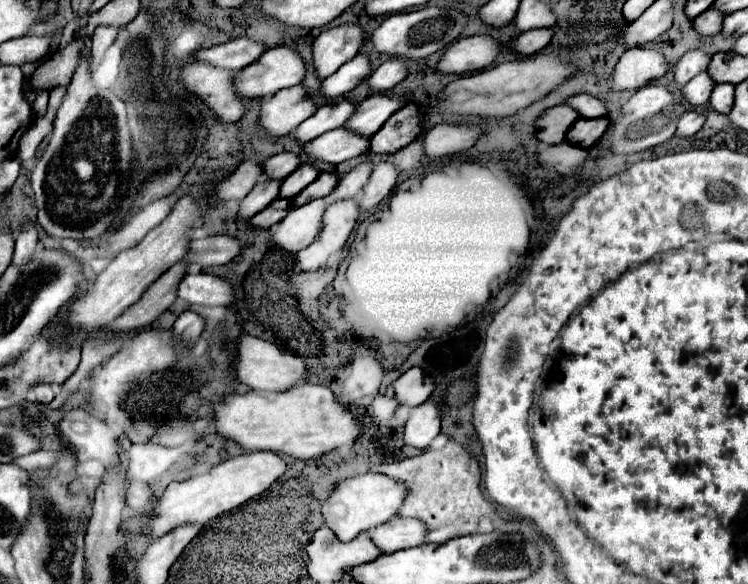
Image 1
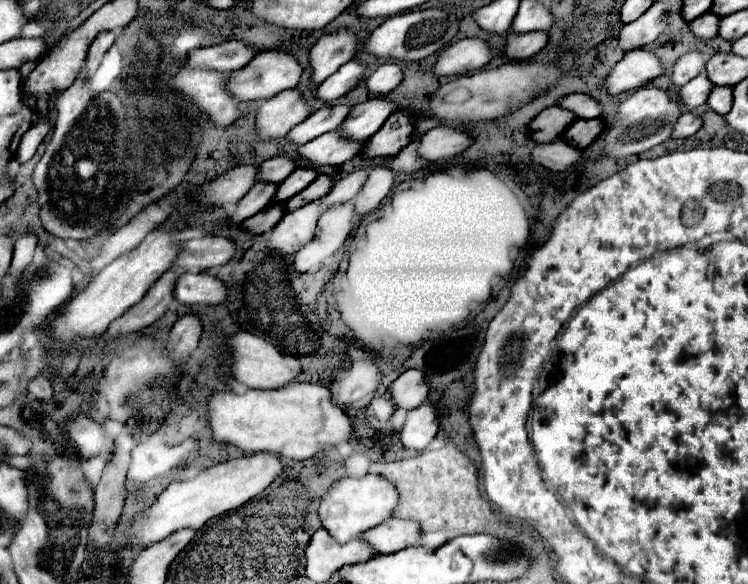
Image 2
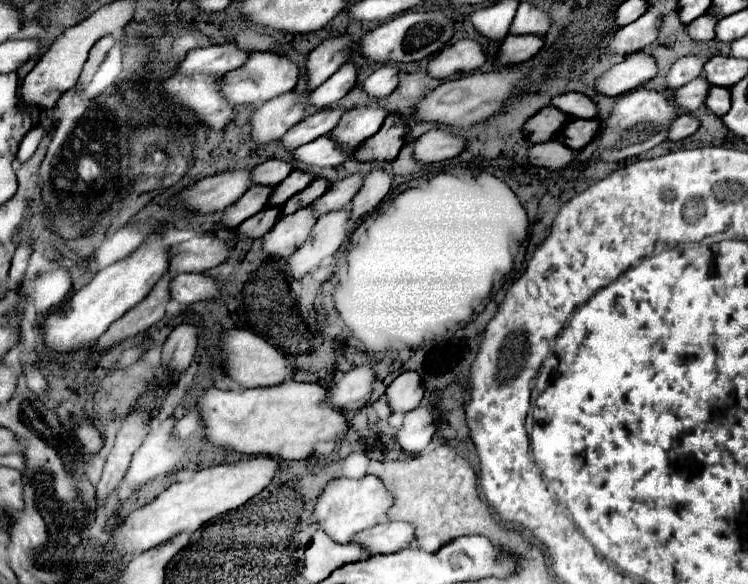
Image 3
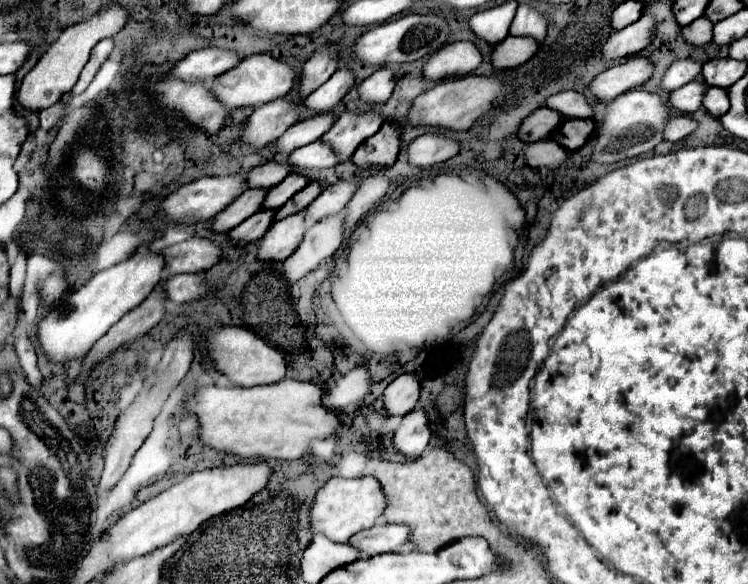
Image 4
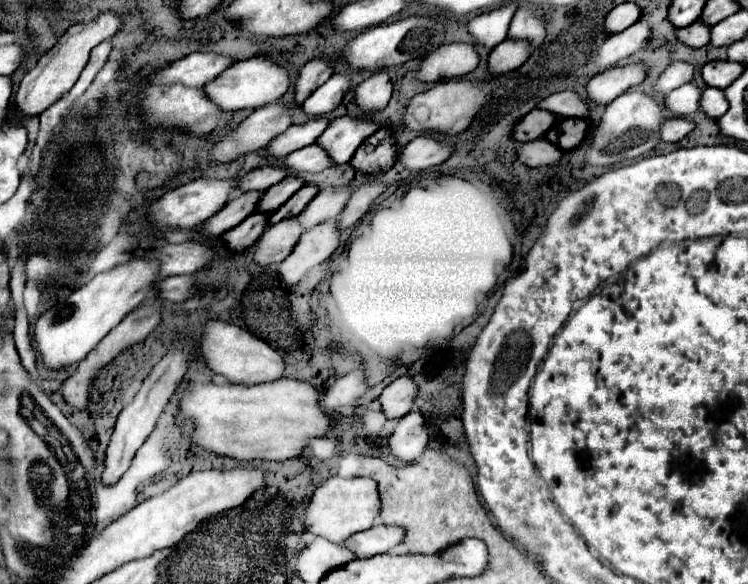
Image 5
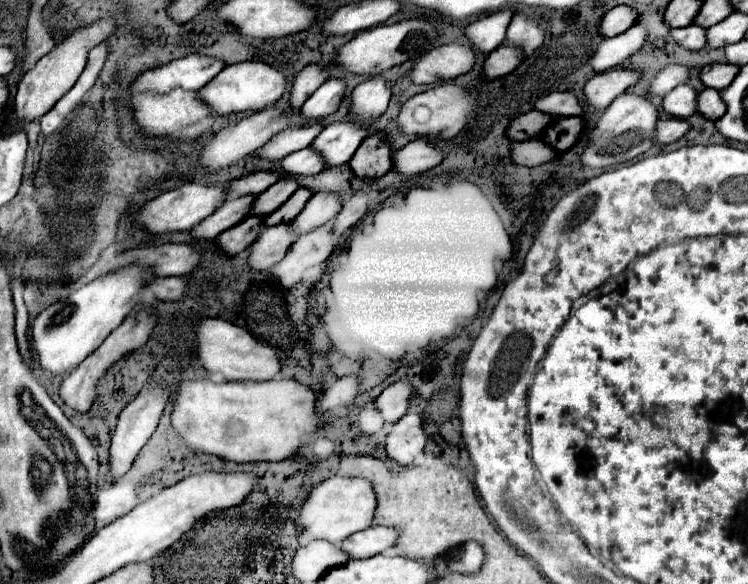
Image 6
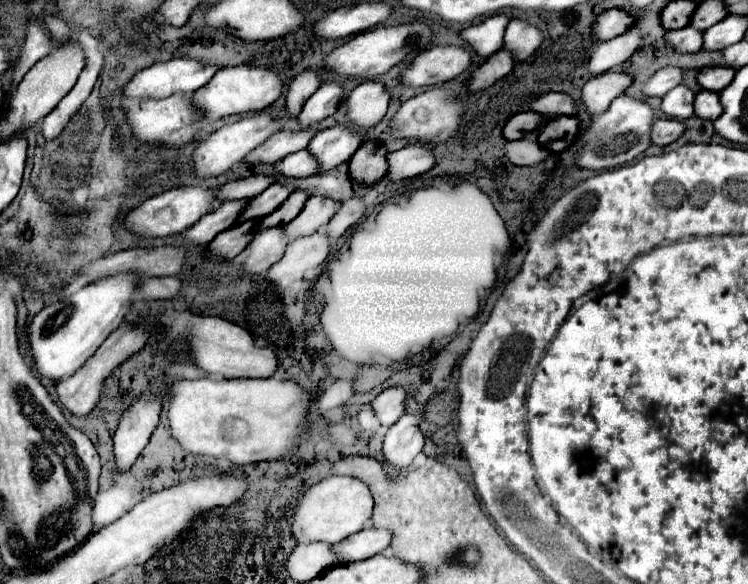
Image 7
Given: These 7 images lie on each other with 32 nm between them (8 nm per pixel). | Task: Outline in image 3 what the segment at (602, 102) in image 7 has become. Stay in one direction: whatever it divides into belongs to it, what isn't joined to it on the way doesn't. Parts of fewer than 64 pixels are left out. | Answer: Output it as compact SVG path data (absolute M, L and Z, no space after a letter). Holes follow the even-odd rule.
M642 50L632 52L620 64L616 64L604 76L598 78L596 90L606 96L620 96L638 86L644 86L650 78L656 76L656 72L658 68L652 56L648 56Z

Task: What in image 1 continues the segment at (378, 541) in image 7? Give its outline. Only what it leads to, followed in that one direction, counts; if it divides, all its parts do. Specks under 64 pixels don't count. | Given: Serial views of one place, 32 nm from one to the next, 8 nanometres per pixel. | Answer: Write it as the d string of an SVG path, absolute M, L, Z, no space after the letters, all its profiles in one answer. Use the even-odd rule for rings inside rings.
M394 516L386 524L370 532L370 538L374 540L374 544L386 554L422 546L426 542L426 536L428 536L428 528L424 528L422 520L402 518L402 516Z

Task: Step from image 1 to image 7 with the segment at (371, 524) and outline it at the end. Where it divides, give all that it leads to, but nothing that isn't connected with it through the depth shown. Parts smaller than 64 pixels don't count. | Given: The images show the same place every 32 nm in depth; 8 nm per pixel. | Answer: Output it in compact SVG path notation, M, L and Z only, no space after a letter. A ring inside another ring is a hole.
M330 476L306 490L306 494L302 496L296 508L292 530L296 540L306 540L306 542L322 540L328 544L338 544L346 536L360 532L370 524L372 508L374 508L374 500L372 500L372 492L368 492L368 484L364 484L358 478Z

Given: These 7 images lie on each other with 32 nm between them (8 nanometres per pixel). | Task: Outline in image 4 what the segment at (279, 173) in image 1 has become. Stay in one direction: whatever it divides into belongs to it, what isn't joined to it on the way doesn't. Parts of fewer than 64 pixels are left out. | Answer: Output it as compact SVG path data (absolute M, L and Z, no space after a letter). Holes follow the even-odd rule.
M266 162L262 166L256 166L246 174L248 188L272 188L280 184L290 174L290 170L290 164L280 162Z

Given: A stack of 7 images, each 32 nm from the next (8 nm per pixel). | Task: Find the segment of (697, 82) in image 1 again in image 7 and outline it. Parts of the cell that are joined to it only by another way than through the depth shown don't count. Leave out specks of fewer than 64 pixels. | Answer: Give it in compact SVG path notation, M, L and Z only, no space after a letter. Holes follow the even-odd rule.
M676 86L662 98L662 112L668 118L686 120L694 114L694 98L696 94L688 86Z

